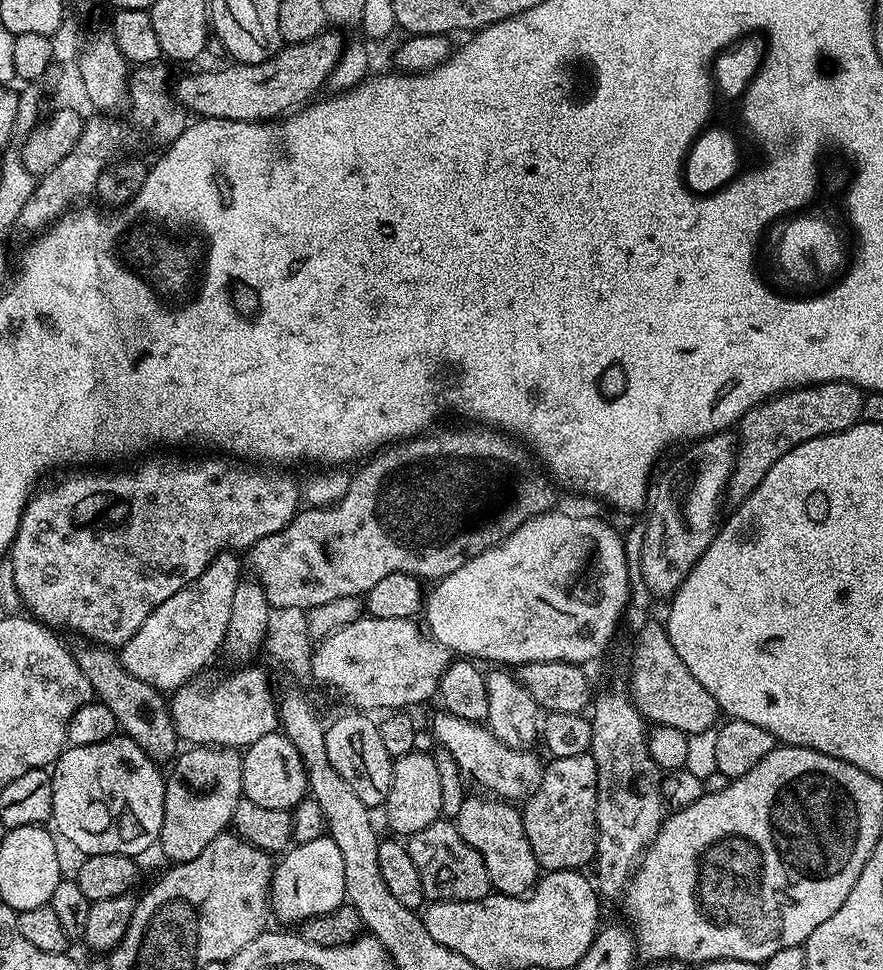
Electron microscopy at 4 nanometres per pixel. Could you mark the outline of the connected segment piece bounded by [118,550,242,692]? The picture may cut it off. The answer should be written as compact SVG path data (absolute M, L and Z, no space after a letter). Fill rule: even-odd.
M230 550L220 552L194 583L171 595L147 616L134 637L130 638L119 651L119 659L127 672L161 692L173 692L200 674L199 671L209 664L216 652L221 651L225 634L229 630L234 590L237 589L242 574L240 562L235 556L237 555Z

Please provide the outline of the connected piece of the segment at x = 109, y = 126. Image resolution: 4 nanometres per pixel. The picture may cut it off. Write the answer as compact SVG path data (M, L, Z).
M96 114L85 119L82 134L78 142L74 142L70 154L66 154L66 158L62 158L62 162L58 162L54 170L50 170L45 176L37 179L36 188L27 199L21 213L18 214L15 223L17 229L21 228L24 232L39 234L49 224L59 220L73 206L87 201L84 199L88 195L91 197L95 193L98 178L115 157L112 155L124 144L124 128L118 121L112 119L116 118L108 114Z

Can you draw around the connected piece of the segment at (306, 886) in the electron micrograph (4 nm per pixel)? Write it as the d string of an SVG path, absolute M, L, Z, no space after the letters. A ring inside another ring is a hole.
M326 834L322 838L314 838L314 842L289 847L288 851L279 857L272 873L270 908L275 919L277 916L288 923L285 925L296 926L311 916L330 914L345 903L345 886L342 854L338 846L334 846L332 837Z

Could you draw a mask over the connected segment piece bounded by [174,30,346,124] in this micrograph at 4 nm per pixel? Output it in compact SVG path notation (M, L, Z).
M325 30L310 38L310 42L281 47L264 64L232 62L229 68L220 68L217 72L192 72L177 84L175 81L175 98L189 113L197 112L195 115L200 118L241 120L251 124L275 121L307 105L317 95L315 92L327 85L346 47L346 40L332 31L336 30Z

